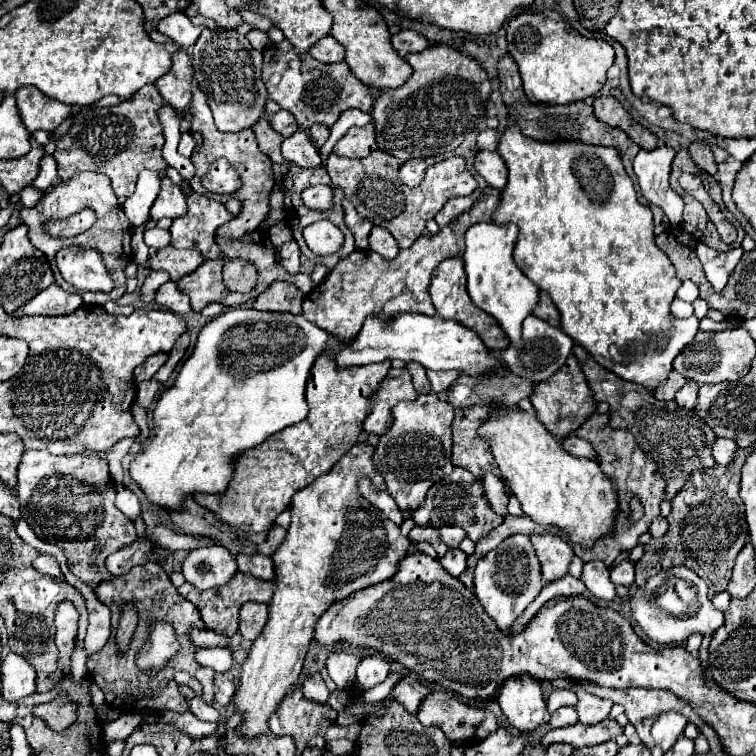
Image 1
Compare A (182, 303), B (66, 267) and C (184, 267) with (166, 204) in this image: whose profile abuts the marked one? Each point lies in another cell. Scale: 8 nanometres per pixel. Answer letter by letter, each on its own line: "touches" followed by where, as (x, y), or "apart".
A: apart
B: apart
C: apart

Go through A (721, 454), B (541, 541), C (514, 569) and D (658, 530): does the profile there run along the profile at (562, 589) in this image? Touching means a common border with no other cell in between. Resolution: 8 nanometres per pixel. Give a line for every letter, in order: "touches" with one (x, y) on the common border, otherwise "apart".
A: apart
B: touches (556, 579)
C: touches (525, 608)
D: apart

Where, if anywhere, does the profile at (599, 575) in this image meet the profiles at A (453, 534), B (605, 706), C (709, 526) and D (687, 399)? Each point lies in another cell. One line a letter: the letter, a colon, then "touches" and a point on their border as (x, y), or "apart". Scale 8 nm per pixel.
A: apart
B: apart
C: apart
D: apart

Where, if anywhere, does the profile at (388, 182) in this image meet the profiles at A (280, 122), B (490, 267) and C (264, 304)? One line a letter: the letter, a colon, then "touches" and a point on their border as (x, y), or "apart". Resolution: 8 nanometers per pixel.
A: apart
B: apart
C: apart

